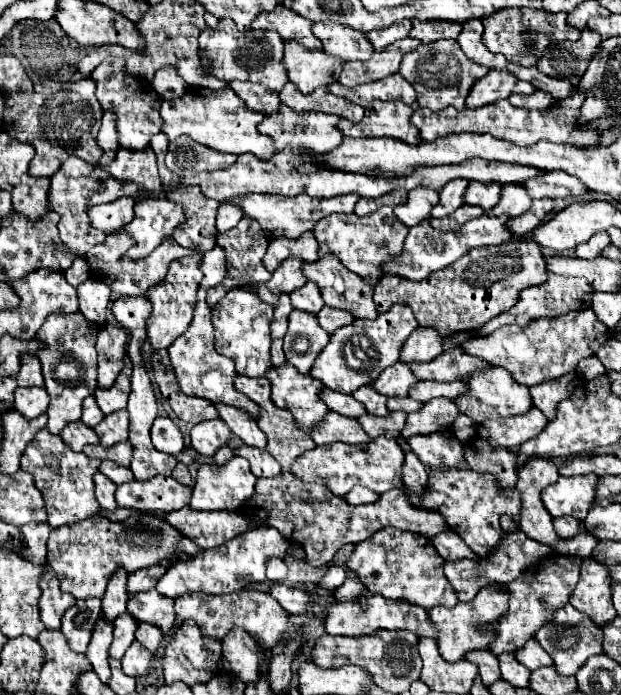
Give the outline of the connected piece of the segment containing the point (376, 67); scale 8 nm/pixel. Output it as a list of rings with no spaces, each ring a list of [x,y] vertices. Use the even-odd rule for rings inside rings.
[[[407,37],[401,41],[391,43],[387,49],[373,53],[373,57],[369,61],[347,61],[339,83],[343,83],[345,87],[357,87],[363,83],[371,83],[371,81],[379,81],[383,77],[389,77],[391,73],[399,71],[399,63],[403,59],[405,53],[409,53],[411,49],[417,49],[419,41]]]

